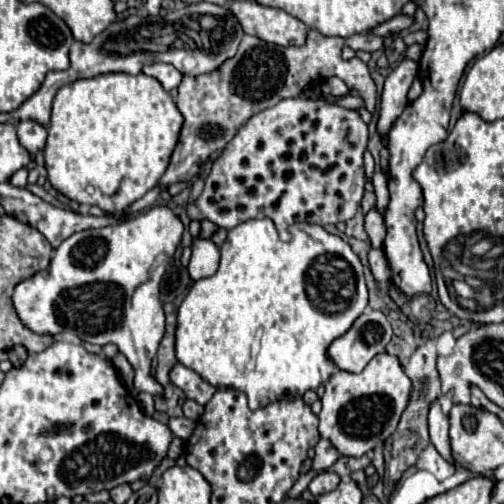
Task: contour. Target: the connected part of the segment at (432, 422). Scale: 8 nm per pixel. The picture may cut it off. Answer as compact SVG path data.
M435 399L435 403L431 403L431 407L429 407L429 435L431 435L431 443L435 445L439 455L445 461L453 463L449 437L447 437L447 417L443 415L443 411L439 407L439 399Z

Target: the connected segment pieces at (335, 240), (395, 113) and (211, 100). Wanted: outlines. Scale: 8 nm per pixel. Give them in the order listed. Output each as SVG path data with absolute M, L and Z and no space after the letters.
M249 219L239 223L227 233L225 243L221 245L221 263L215 275L205 277L195 281L191 291L187 293L185 301L179 307L177 315L177 359L181 365L197 371L205 381L209 381L213 387L233 387L239 391L245 391L249 397L249 407L259 409L267 403L273 403L277 399L283 399L285 395L303 395L309 389L317 389L319 385L327 383L327 379L333 375L335 365L327 357L327 347L333 339L341 337L353 321L363 313L367 307L367 287L365 287L365 277L363 277L363 265L359 257L353 253L349 243L345 243L341 237L327 233L321 225L311 225L311 223L295 223L289 227L291 241L281 241L279 233L275 229L275 223L271 219Z
M403 59L385 79L381 105L379 105L379 119L377 119L377 133L385 137L393 127L395 119L403 113L407 105L407 91L417 75L417 63L411 59Z
M309 29L307 43L303 47L279 47L259 37L245 35L243 43L239 43L237 55L227 59L227 63L223 63L219 71L211 71L207 75L197 77L183 75L177 93L177 107L185 123L169 169L159 181L161 191L165 191L171 183L193 179L201 165L215 151L223 151L223 147L235 137L235 131L239 131L239 127L243 127L243 123L247 123L251 115L273 107L285 97L299 97L307 85L321 83L323 79L343 79L353 93L361 95L361 99L365 101L365 109L373 113L375 83L369 75L369 69L357 57L345 61L341 57L343 45L345 41L341 37L325 37L315 29Z

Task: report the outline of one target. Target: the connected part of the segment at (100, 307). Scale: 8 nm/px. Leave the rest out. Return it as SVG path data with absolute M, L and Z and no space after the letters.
M153 207L137 217L131 217L119 225L103 229L87 229L67 237L51 257L47 271L39 271L15 285L13 307L21 323L37 335L57 337L63 331L73 331L83 343L107 345L115 343L135 369L132 396L141 392L161 393L161 385L151 377L151 359L157 353L159 341L165 331L165 313L159 301L159 283L165 273L165 265L175 255L181 243L183 223L169 207Z

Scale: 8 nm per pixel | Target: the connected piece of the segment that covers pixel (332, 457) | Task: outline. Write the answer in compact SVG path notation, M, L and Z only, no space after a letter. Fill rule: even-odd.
M321 439L321 441L317 443L317 447L315 447L313 469L325 471L325 469L329 469L337 459L339 459L339 451L335 451L335 447L333 447L327 439Z

